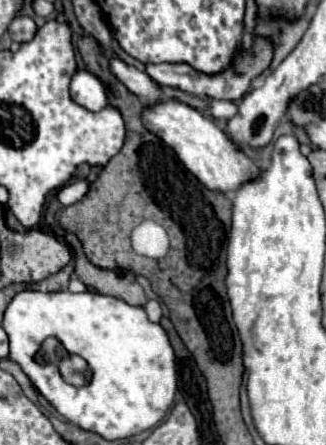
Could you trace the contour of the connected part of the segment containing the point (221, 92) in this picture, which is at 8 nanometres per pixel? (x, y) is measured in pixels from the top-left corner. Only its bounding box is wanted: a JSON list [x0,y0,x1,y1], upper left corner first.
[146,36,274,100]

